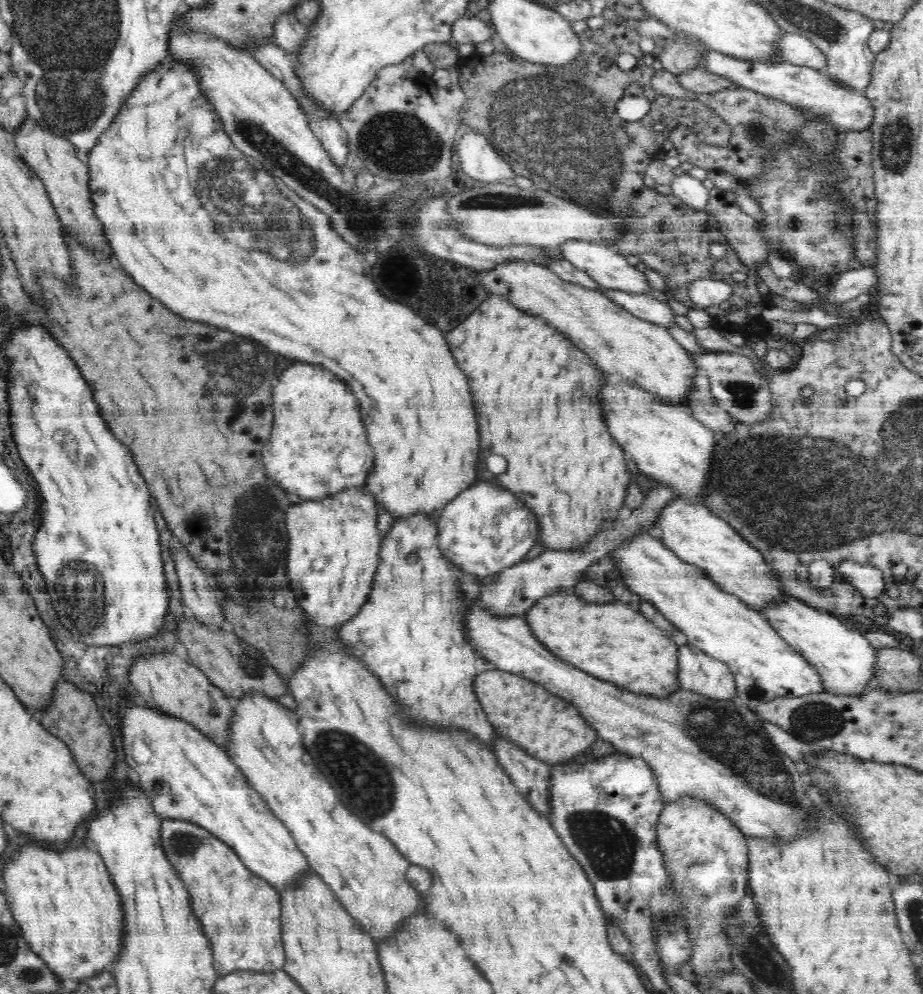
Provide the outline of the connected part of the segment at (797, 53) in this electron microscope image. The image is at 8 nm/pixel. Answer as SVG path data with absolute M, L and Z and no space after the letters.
M783 33L777 45L780 62L823 70L827 63L825 54L806 37Z

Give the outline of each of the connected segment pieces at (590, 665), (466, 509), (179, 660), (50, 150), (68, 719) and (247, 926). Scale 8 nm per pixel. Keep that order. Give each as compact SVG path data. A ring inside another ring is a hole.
M550 594L540 598L534 608L525 612L525 622L539 644L554 656L588 670L606 682L630 686L630 690L678 690L678 645L662 629L627 604L586 604L576 594Z
M478 482L464 490L450 504L441 508L438 516L438 546L446 546L446 557L458 558L458 567L480 578L495 575L520 562L540 536L536 514L522 506L518 496L500 486Z
M161 652L153 655L138 655L127 673L131 688L144 705L154 706L154 709L162 710L162 713L168 713L192 723L198 727L198 730L208 735L214 744L224 751L227 750L227 742L230 742L228 739L229 728L227 728L231 718L230 699L210 682L200 667L194 665L192 661L184 661L184 658L180 657L178 653Z
M27 114L17 130L14 130L14 140L19 157L43 182L60 222L63 226L67 226L65 230L72 230L76 236L80 236L82 246L86 246L88 250L110 247L108 240L103 236L103 225L95 217L93 204L91 204L87 154L76 150L76 147L70 141L66 141L66 138L52 133L50 129L46 129Z
M64 678L54 686L50 706L46 706L38 716L40 723L50 734L60 738L71 751L83 776L96 783L109 778L115 760L110 727L100 714L92 695Z
M163 819L162 823L162 849L165 850L166 858L185 883L189 891L190 904L194 916L202 925L202 930L209 940L212 948L214 968L218 976L222 976L239 970L275 971L282 969L285 963L283 942L281 939L281 907L279 904L279 892L266 880L254 875L244 865L238 853L206 830L206 827L184 819Z

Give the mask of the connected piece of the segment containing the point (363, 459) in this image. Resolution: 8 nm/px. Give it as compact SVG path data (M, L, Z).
M298 362L290 368L286 368L278 380L278 384L274 386L274 424L272 424L272 434L269 436L269 442L265 443L264 448L262 449L263 454L263 465L265 468L265 473L269 478L272 478L278 486L282 486L284 490L290 490L290 492L296 492L300 498L309 498L309 499L323 499L328 495L333 495L337 493L336 490L342 491L342 486L360 486L364 484L364 480L368 478L368 472L372 470L374 466L374 450L370 448L368 444L368 438L366 438L366 430L360 422L360 412L358 412L358 400L356 396L352 394L352 390L338 378L334 376L332 372L328 372L326 368L322 366L314 366L314 364L306 364L306 362Z

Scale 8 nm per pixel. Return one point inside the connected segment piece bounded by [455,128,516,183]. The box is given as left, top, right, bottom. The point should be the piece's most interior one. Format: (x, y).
(480, 160)

